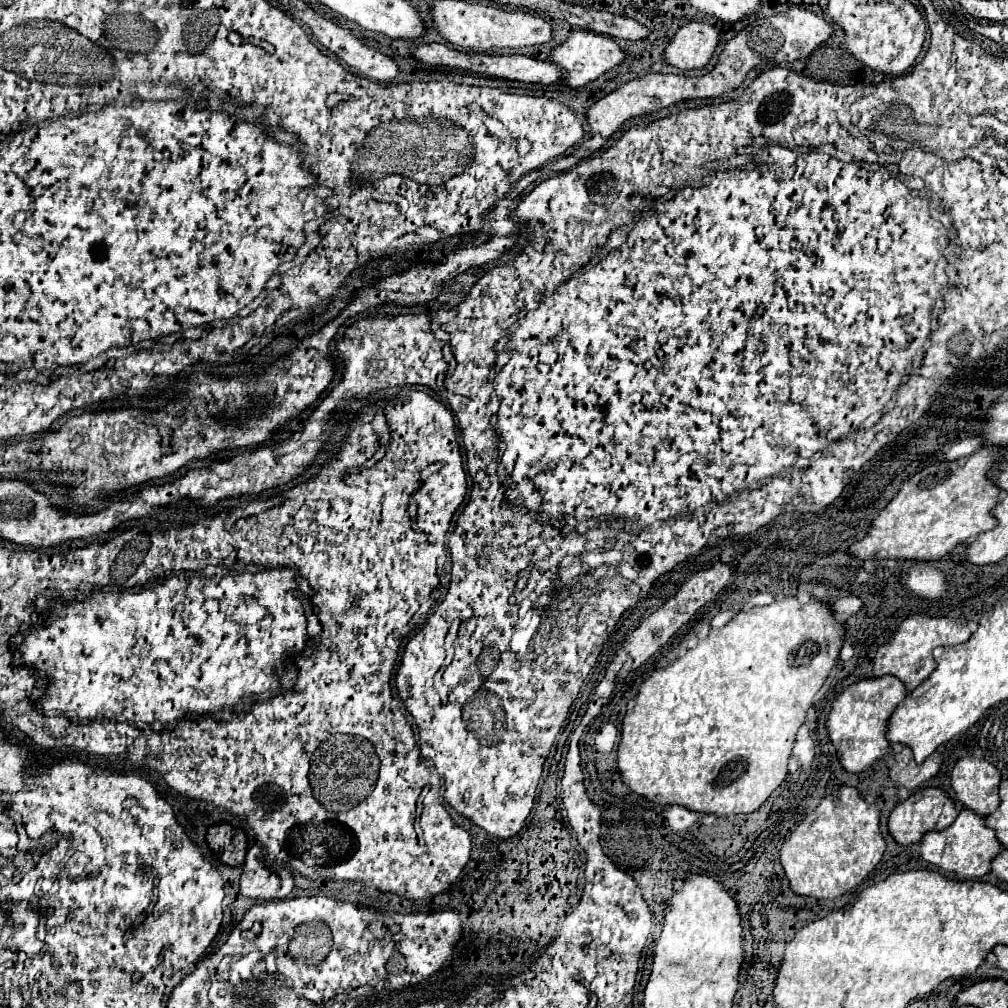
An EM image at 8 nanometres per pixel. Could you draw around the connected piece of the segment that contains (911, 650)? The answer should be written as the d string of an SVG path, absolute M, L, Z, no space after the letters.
M910 615L902 625L898 627L896 635L878 649L874 659L874 675L894 675L898 677L908 691L916 689L934 669L936 661L932 657L932 651L938 645L956 645L970 639L970 629L964 619L960 617L928 617L928 615Z

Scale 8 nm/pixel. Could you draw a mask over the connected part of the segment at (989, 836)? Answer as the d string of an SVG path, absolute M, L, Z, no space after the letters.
M962 809L956 821L944 831L930 831L920 843L920 855L924 861L954 873L960 879L978 879L990 871L992 859L1002 851L1000 841L994 835L994 829L984 825L984 817L972 809Z

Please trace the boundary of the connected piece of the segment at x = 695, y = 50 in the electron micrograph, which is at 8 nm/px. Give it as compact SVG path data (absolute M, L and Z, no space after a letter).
M686 23L678 29L678 33L670 39L668 47L664 49L664 59L682 69L702 69L718 43L718 33L708 23Z

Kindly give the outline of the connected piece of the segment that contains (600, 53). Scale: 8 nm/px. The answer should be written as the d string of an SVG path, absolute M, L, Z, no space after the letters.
M572 29L570 35L566 37L566 41L552 47L550 53L548 53L548 63L554 63L554 65L558 65L560 69L566 71L564 81L570 87L582 87L582 85L594 81L602 73L616 67L622 59L624 59L624 53L612 37L592 33L592 31L582 31L582 29Z

